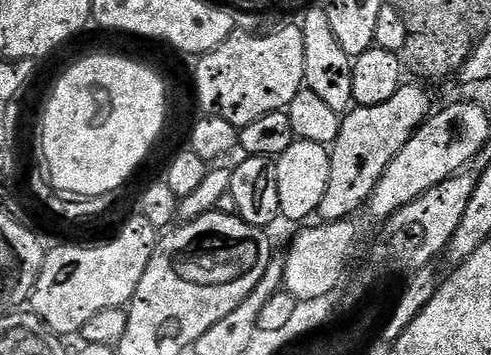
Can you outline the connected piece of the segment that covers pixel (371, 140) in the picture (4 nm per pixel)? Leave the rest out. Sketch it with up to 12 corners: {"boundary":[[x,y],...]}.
{"boundary":[[402,83],[344,114],[322,222],[352,218],[434,108]]}

